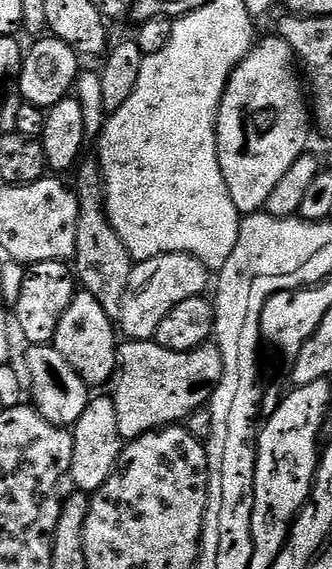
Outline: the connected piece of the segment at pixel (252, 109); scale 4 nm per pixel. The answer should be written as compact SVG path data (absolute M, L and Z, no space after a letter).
M279 35L265 37L256 42L248 55L235 67L229 76L221 106L217 112L217 154L227 191L242 215L260 213L267 203L267 195L283 179L291 163L306 152L311 133L311 109L307 104L307 93L299 76L299 65L293 56L293 48Z

